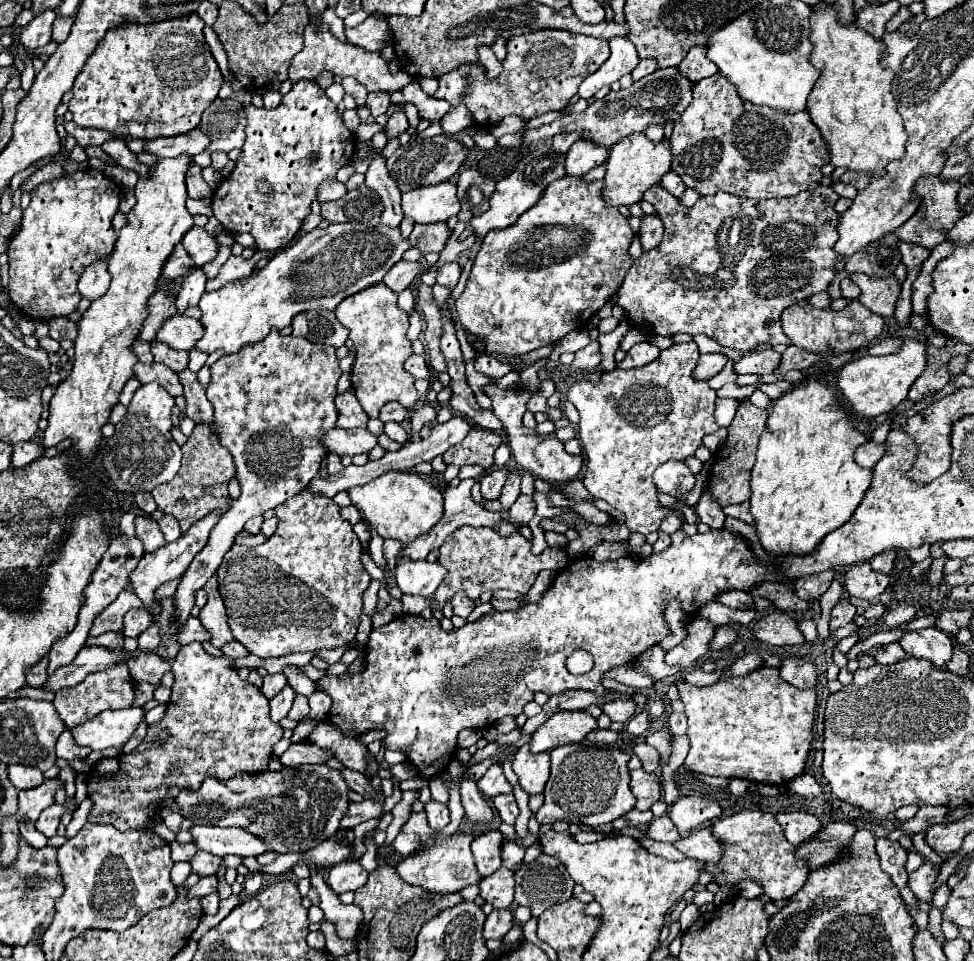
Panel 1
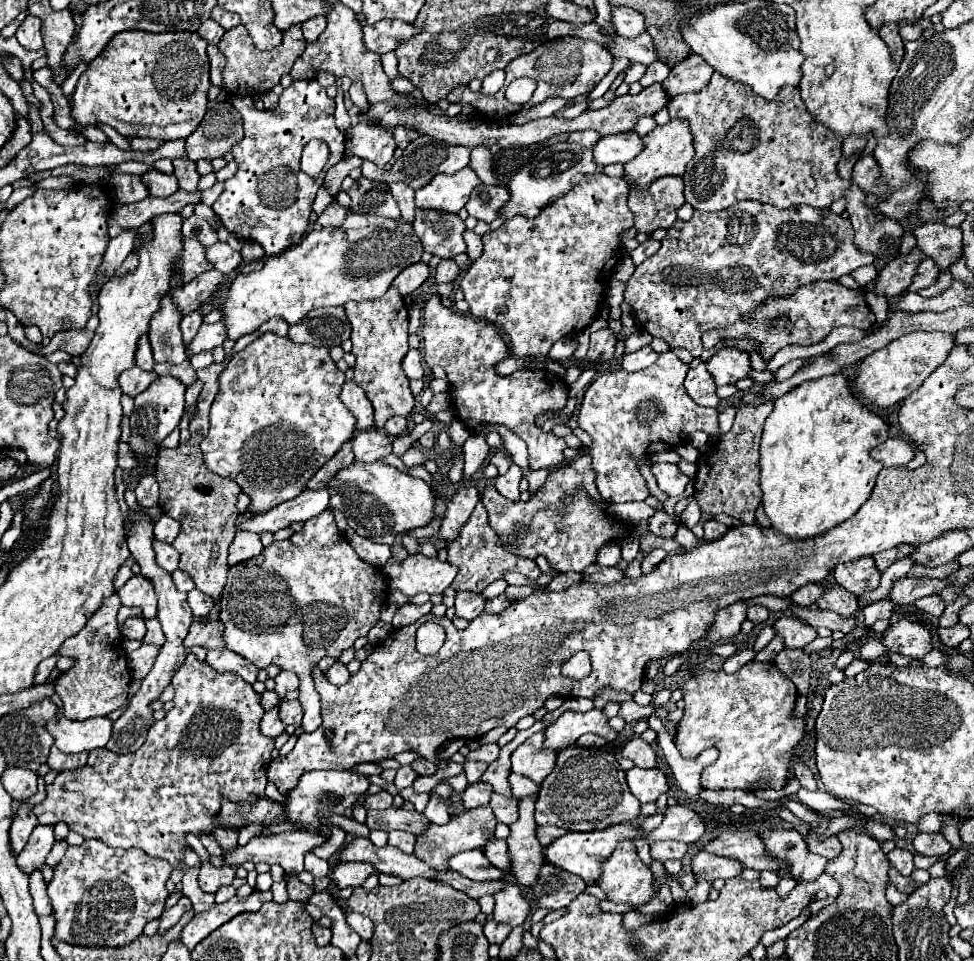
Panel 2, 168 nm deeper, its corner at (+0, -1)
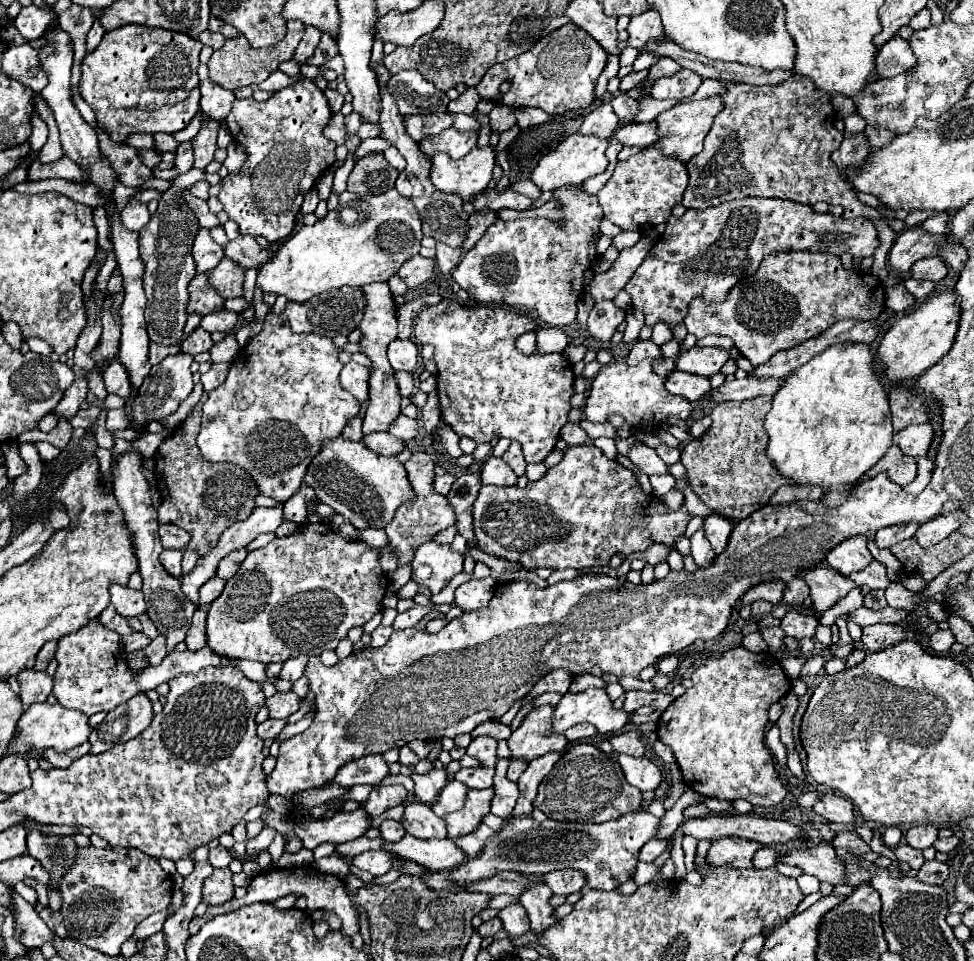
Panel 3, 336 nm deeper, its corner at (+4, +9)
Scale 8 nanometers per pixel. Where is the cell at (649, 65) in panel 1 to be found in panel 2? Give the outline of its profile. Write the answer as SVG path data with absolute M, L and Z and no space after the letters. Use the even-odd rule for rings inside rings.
M656 61L656 63L652 63L652 65L646 69L644 77L640 79L640 85L642 85L642 87L650 87L650 85L654 85L654 83L662 83L662 81L668 77L668 73L670 73L670 67L668 67L666 63L662 63L662 61Z

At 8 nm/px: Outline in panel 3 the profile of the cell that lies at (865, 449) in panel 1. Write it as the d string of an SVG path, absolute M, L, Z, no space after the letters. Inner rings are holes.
M912 425L894 433L892 441L904 451L904 455L926 455L932 441L932 425Z

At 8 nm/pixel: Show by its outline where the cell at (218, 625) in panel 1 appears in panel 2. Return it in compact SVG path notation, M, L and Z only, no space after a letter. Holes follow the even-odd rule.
M226 361L214 363L210 367L198 369L196 377L204 383L204 389L198 397L198 411L190 419L190 441L184 445L178 445L174 449L160 449L154 477L160 483L160 509L182 523L180 535L174 539L172 547L180 553L180 569L192 577L196 583L196 589L212 595L216 599L216 607L208 615L208 621L218 621L218 603L220 593L226 583L228 573L228 545L232 543L236 535L236 517L240 515L236 501L240 495L238 483L232 479L224 479L220 475L212 475L204 467L204 459L200 455L200 441L204 435L208 435L208 413L210 405L218 393L218 377L226 369Z

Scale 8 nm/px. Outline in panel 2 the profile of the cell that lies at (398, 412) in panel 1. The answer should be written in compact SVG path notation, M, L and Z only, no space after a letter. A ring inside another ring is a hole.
M392 417L388 423L386 423L386 433L388 435L394 435L394 437L398 437L398 435L402 435L402 433L406 433L406 419L404 417Z

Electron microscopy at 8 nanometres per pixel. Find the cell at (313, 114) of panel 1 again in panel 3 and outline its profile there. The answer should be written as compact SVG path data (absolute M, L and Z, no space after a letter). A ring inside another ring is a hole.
M308 77L276 91L264 103L252 97L234 101L224 123L248 157L238 173L228 173L222 179L218 199L242 233L260 235L270 243L286 239L292 233L304 195L336 163L336 143L322 135L330 117L332 111L324 91Z

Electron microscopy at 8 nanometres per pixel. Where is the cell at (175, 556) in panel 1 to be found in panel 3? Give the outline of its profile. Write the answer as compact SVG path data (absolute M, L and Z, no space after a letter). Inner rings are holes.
M110 585L110 595L112 595L112 605L122 617L138 617L140 613L146 611L146 601L144 593L138 589L130 589L124 585Z

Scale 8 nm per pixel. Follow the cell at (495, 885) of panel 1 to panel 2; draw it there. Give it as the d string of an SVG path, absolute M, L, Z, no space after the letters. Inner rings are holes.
M506 883L504 891L500 891L500 895L494 895L496 899L496 909L492 919L496 923L506 923L510 927L518 927L524 925L526 919L530 917L530 901L526 897L522 897L520 887L516 887L514 883Z

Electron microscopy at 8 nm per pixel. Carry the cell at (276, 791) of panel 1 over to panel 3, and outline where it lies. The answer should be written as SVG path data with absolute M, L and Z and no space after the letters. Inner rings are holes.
M368 755L360 757L352 763L346 763L338 769L336 777L330 781L330 785L338 787L352 787L360 783L370 783L376 785L388 775L388 765L382 761L382 755Z

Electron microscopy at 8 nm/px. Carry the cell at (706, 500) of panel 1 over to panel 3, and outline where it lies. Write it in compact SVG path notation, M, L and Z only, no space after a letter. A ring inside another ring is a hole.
M708 515L704 521L704 533L716 553L724 551L730 531L732 531L732 523L722 515Z

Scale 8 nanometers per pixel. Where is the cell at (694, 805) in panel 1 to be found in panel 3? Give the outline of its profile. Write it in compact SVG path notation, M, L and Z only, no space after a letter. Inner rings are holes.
M632 811L616 821L606 823L560 823L546 819L544 823L534 821L532 817L510 819L502 831L492 837L482 855L466 859L460 867L452 871L432 873L424 883L436 891L456 891L468 881L492 877L500 871L518 871L518 873L538 873L544 875L554 869L578 869L586 875L586 883L592 889L614 891L620 883L628 879L628 873L636 869L638 853L642 845L656 837L660 819L648 811ZM452 881L458 881L452 883Z

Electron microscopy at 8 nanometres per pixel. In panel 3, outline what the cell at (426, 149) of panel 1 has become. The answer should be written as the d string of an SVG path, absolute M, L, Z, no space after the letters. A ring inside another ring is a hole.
M446 129L438 135L424 137L422 141L418 141L418 147L424 157L434 157L434 153L448 153L452 159L460 159L476 147L476 141L478 137L472 131Z

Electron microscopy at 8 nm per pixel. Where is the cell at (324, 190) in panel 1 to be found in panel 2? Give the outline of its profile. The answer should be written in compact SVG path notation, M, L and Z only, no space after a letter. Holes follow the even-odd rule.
M350 155L346 159L342 159L338 165L334 165L332 169L328 169L326 173L326 179L324 179L324 187L328 187L328 191L332 195L338 193L344 177L348 177L348 173L354 169L354 167L360 167L362 165L362 159L356 157L356 155Z

